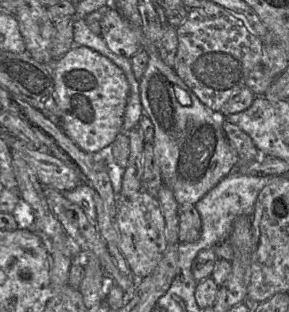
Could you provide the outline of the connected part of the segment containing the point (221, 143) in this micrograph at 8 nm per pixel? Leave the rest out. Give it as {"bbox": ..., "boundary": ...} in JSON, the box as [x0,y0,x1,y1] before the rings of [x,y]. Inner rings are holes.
{"bbox":[139,35,238,206],"boundary":[[[143,35],[141,37],[141,49],[147,52],[148,63],[143,76],[139,80],[140,100],[143,113],[150,118],[154,127],[152,143],[162,182],[172,190],[179,206],[184,204],[194,205],[219,180],[236,169],[238,163],[237,154],[229,144],[223,131],[222,122],[225,121],[224,116],[220,112],[213,112],[205,106],[186,86],[174,69],[163,62],[156,46],[148,43]],[[179,87],[189,94],[192,101],[190,106],[183,106],[178,102],[176,91]]]}

